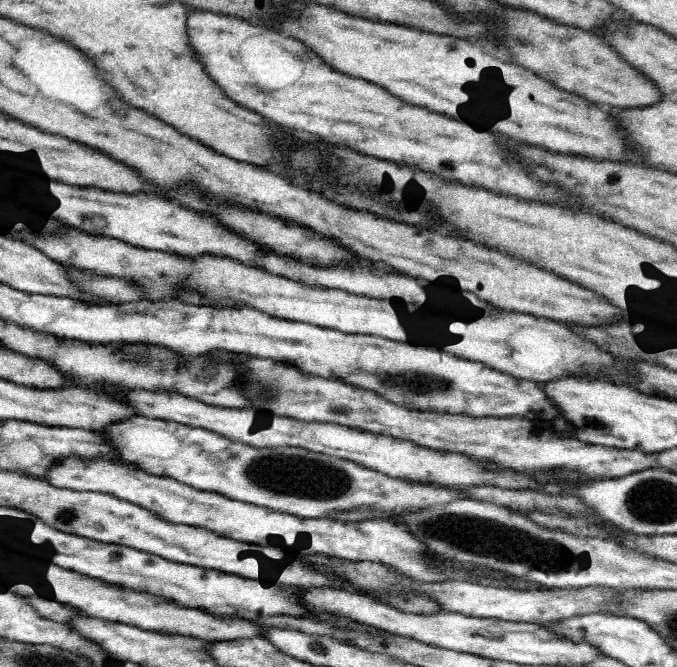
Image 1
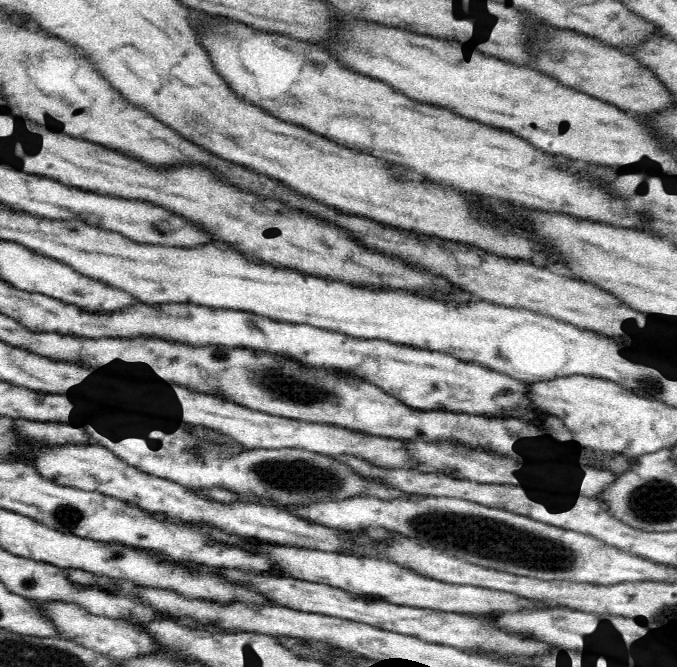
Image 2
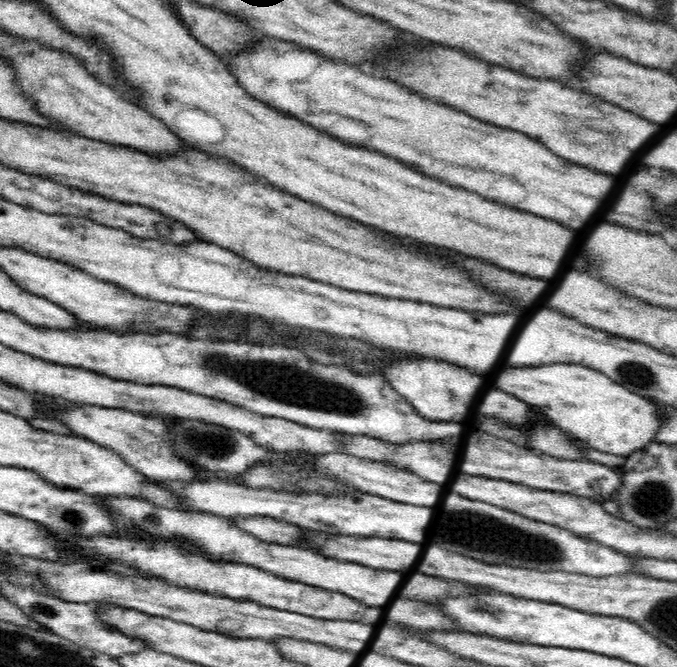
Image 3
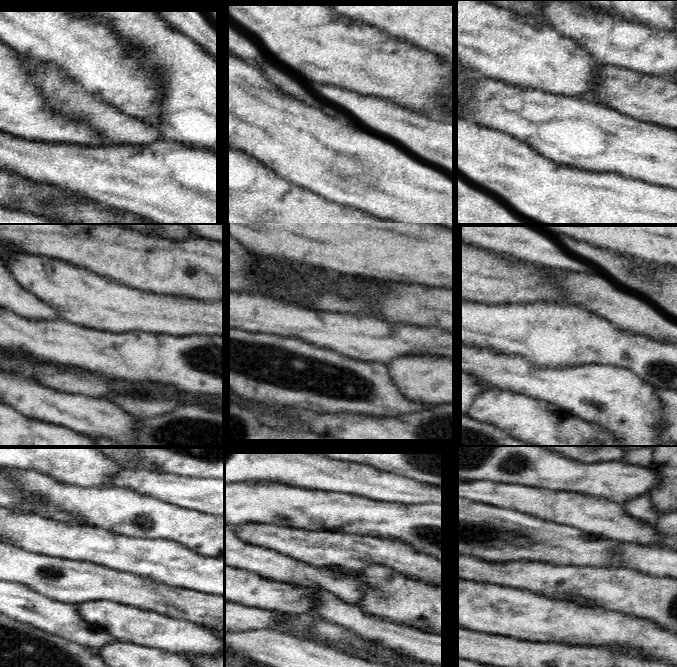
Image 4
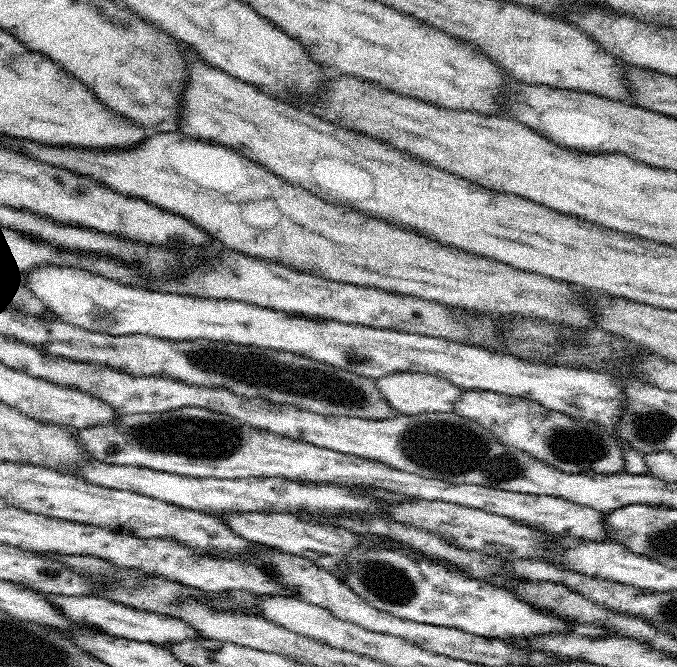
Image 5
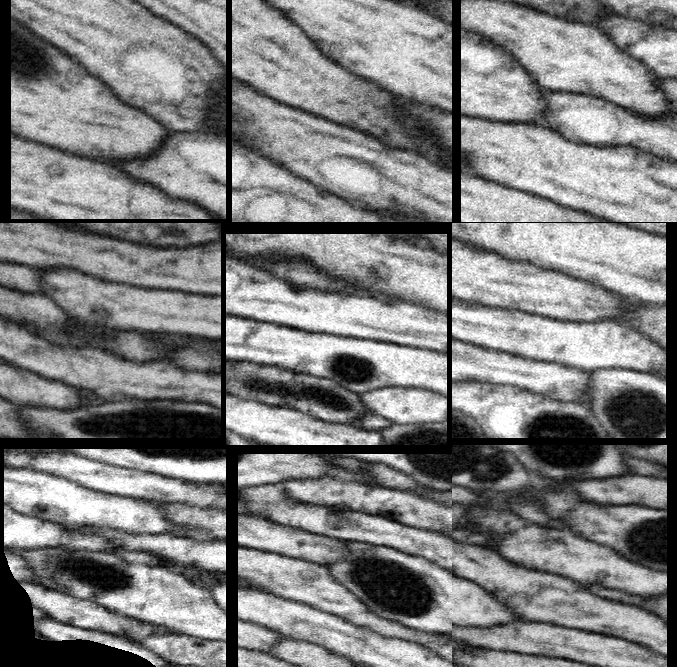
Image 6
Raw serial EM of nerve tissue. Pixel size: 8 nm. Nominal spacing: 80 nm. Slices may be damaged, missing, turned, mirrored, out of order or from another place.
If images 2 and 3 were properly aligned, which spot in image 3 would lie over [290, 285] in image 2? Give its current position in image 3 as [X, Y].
[298, 290]

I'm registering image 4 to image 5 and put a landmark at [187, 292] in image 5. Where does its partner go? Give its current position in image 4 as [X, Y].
[185, 291]

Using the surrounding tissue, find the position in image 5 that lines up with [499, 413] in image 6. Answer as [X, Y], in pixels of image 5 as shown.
[511, 420]

